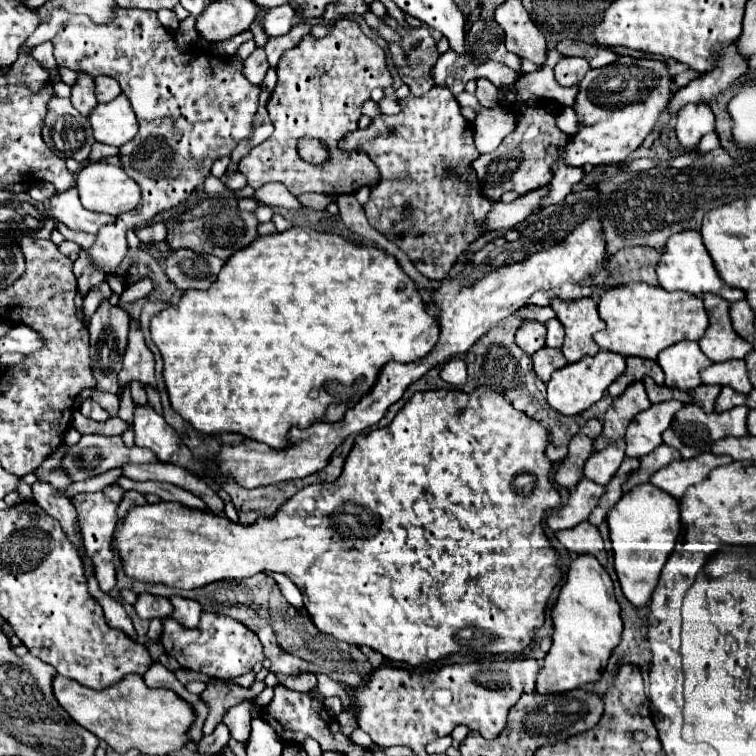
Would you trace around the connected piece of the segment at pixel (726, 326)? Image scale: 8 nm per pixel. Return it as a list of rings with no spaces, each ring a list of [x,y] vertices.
[[[704,295],[704,309],[710,315],[710,325],[698,345],[706,357],[714,363],[744,359],[748,351],[752,351],[752,345],[732,331],[732,323],[728,319],[728,303],[718,295]]]

